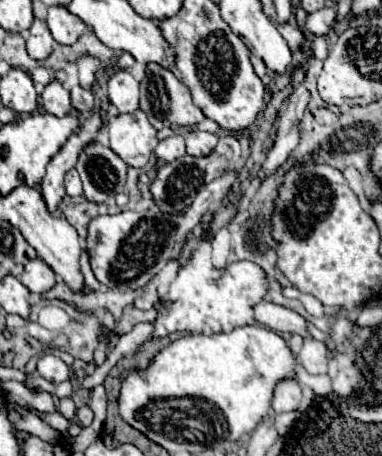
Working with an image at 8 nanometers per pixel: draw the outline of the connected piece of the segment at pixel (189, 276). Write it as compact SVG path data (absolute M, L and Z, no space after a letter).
M206 232L188 246L188 256L182 260L178 278L172 282L170 292L160 304L160 314L156 318L152 336L168 336L172 332L198 332L198 334L218 334L230 332L238 326L254 324L252 306L266 294L266 276L262 268L247 260L234 262L224 270L216 270L210 262L212 246L206 240Z

